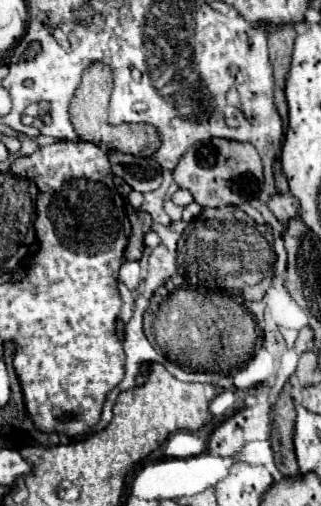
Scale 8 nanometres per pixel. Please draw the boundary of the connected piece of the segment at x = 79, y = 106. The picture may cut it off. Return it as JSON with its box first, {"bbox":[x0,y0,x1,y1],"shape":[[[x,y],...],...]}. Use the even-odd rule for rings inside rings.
{"bbox":[70,63,162,157],"shape":[[[106,63],[90,65],[84,71],[82,83],[70,101],[70,119],[72,119],[74,131],[78,133],[78,137],[84,141],[90,141],[102,149],[108,149],[108,151],[118,149],[122,153],[130,153],[136,157],[150,157],[152,153],[156,153],[162,143],[156,127],[146,125],[146,123],[123,123],[116,126],[108,123],[110,95],[112,95],[112,69]]]}

